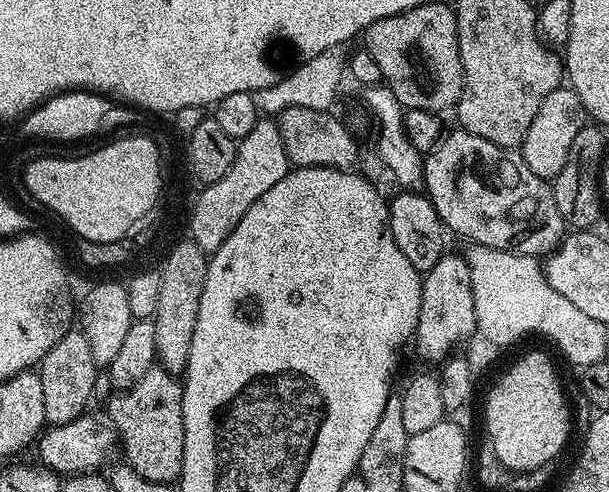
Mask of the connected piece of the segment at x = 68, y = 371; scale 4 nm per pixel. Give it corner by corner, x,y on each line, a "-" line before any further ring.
69,331
62,335
62,339
58,339
58,343
54,343
54,347
50,347
50,351
46,351
40,360
38,372
42,379
42,400
46,406
44,419
47,424
65,425
84,416
89,408
88,400
96,389
98,366
94,363
90,343
86,343
83,331

